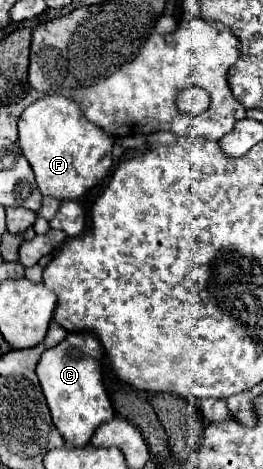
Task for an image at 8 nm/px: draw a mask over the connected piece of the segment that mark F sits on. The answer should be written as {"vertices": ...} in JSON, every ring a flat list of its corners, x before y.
{"vertices":[[44,95,42,99,28,105,24,109,24,113,20,115,18,135,20,135,18,143,22,147,24,157,32,165,32,171,36,175,36,183,38,183,38,189,42,191,42,195,52,195,62,201,66,201,66,199,76,201,88,189,92,189,98,181,102,181,112,167,114,137,106,135,100,127,96,127,92,121,88,121,84,117,84,113,80,113,80,107,76,105,76,101,72,101,64,95]]}

